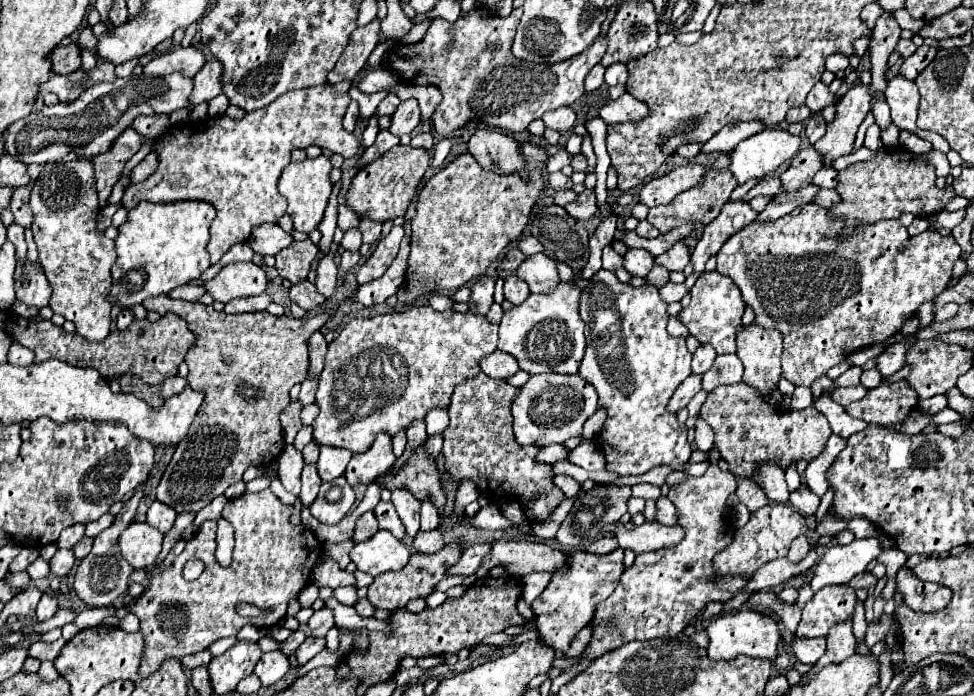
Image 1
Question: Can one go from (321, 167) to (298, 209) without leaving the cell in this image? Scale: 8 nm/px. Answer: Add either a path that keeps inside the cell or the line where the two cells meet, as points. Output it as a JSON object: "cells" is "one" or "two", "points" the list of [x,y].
{"cells":"one","points":[[313,192]]}

